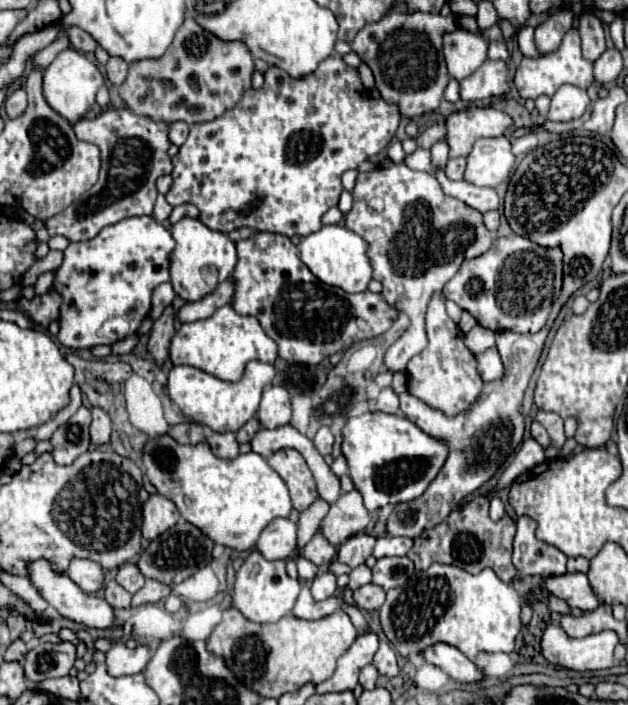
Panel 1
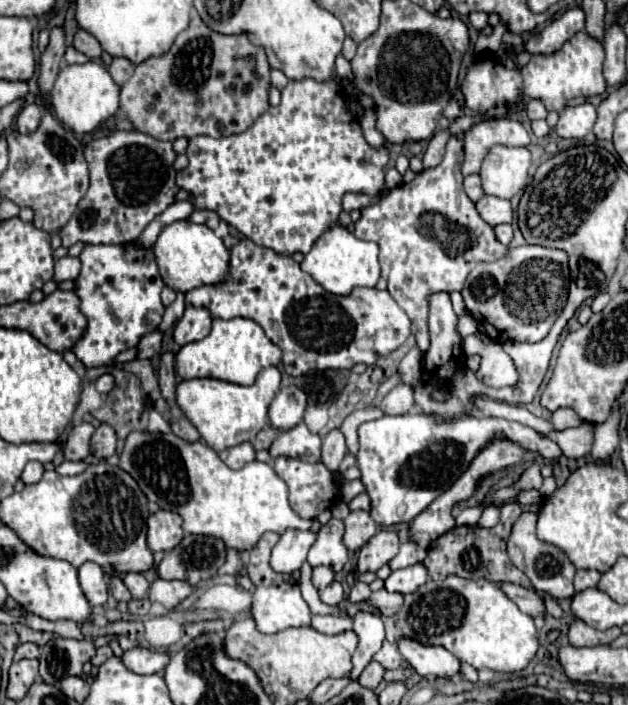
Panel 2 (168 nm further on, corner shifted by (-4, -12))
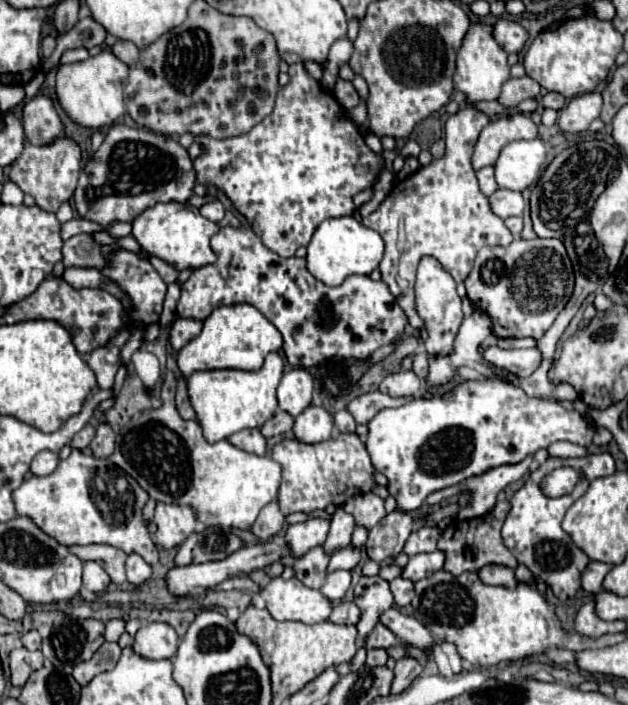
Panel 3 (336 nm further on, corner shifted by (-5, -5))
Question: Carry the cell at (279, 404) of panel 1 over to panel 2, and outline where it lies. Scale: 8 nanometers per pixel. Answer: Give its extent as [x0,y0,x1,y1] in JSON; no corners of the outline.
[269,386,307,430]

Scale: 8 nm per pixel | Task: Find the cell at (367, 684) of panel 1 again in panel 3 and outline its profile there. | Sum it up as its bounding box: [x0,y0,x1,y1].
[366,649,388,667]

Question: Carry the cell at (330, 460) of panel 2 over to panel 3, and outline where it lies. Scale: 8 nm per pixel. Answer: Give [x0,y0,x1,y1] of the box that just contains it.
[334,409,356,433]

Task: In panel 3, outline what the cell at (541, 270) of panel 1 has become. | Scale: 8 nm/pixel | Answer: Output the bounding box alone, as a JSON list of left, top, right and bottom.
[466,239,572,337]

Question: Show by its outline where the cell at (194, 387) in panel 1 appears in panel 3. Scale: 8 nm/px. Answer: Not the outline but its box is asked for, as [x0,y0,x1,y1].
[188,353,284,443]

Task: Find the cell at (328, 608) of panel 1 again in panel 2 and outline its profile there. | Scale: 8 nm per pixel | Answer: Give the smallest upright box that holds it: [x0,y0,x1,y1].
[311,616,353,634]

